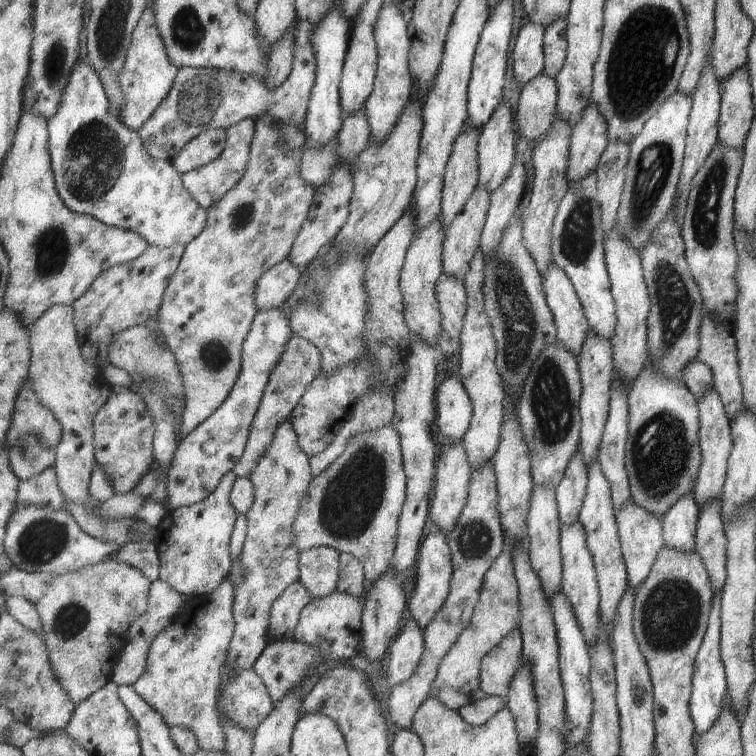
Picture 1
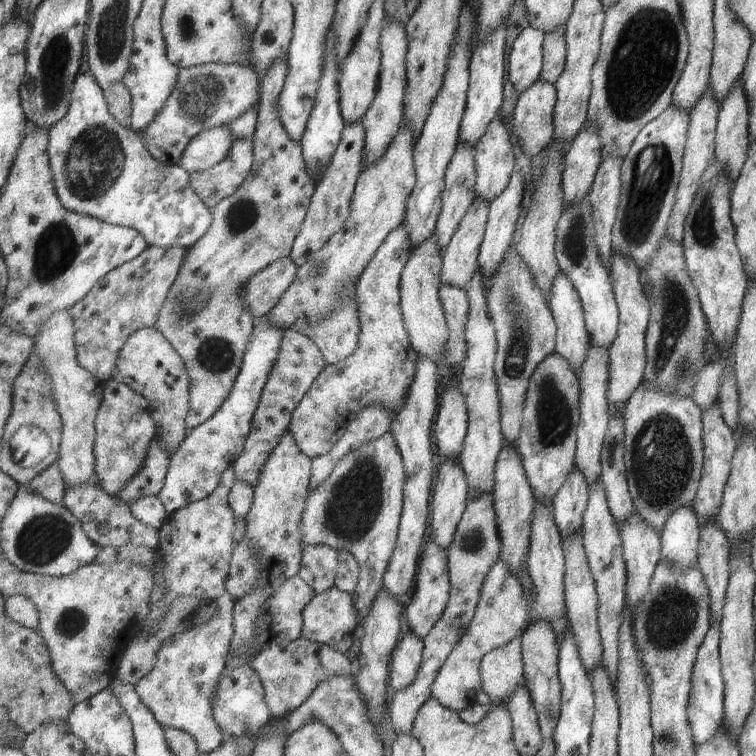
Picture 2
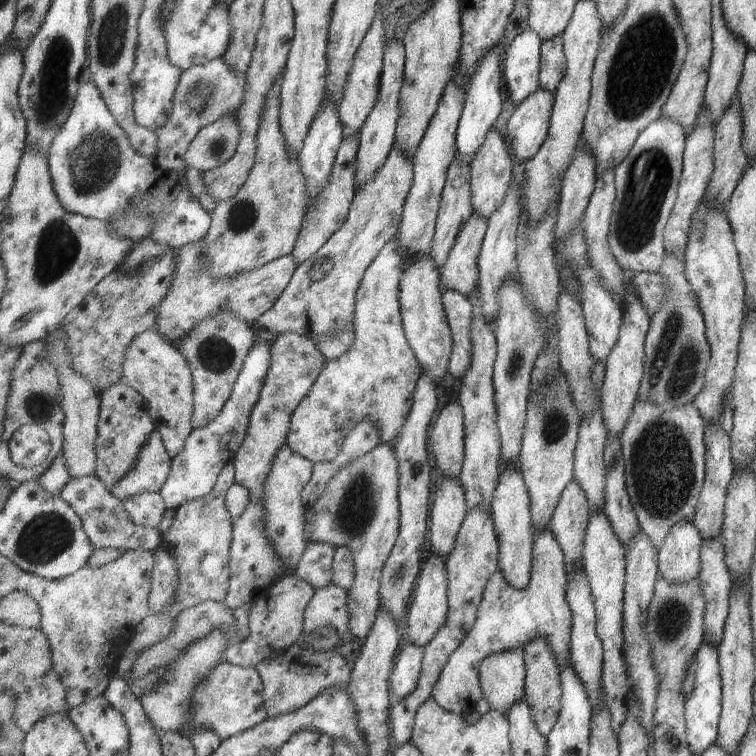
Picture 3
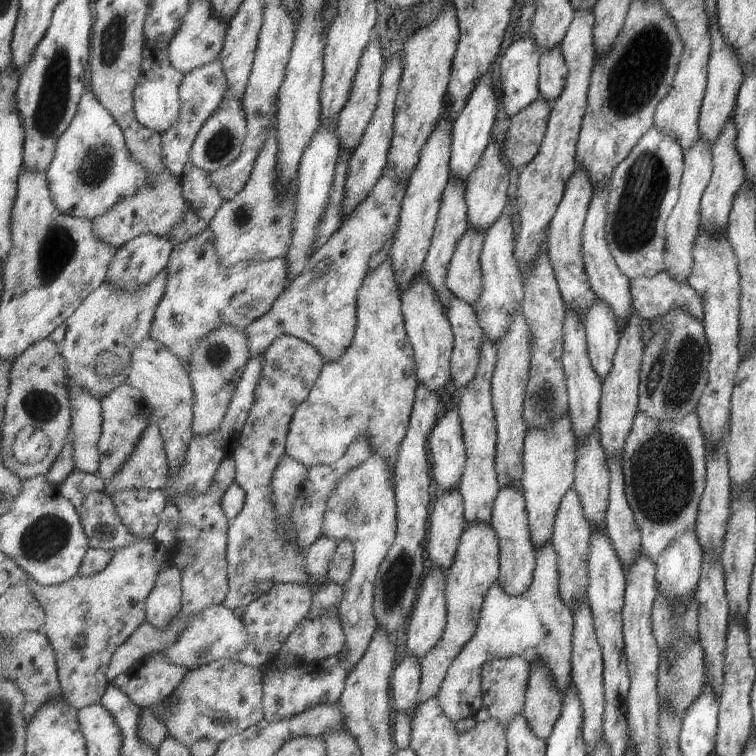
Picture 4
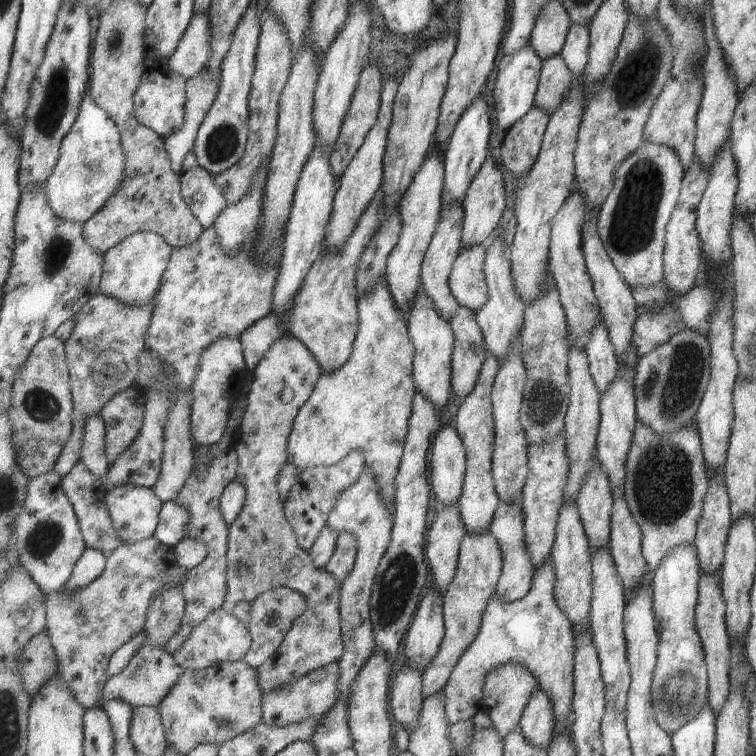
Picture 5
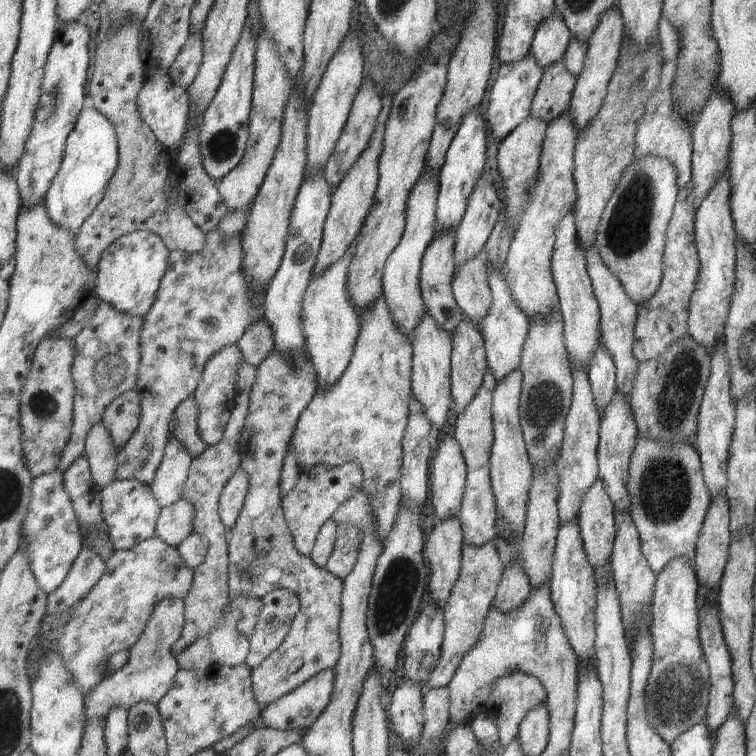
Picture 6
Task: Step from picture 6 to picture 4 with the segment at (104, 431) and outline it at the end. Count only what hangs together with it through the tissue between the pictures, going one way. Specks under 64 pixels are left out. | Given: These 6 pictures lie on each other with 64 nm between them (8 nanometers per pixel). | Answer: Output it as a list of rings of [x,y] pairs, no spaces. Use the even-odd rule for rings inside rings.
[[[70,382],[72,398],[72,438],[74,440],[74,461],[76,469],[99,475],[101,470],[102,452],[98,444],[102,440],[102,401]]]

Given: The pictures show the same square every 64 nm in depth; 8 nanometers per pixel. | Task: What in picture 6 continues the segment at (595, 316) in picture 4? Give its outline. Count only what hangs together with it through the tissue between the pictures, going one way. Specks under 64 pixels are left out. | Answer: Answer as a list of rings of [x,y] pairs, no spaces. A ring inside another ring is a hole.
[[[602,344],[595,351],[588,375],[591,388],[594,391],[596,406],[599,414],[603,416],[605,409],[614,400],[618,383],[615,361]]]

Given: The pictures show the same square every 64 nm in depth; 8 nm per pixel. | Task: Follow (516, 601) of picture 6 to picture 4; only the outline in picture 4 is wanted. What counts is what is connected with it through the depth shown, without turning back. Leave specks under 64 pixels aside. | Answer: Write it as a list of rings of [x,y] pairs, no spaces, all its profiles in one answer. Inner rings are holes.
[[[521,484],[500,489],[490,525],[498,535],[501,550],[501,573],[498,584],[503,591],[512,597],[524,595],[534,581],[537,556],[531,540],[526,498]]]

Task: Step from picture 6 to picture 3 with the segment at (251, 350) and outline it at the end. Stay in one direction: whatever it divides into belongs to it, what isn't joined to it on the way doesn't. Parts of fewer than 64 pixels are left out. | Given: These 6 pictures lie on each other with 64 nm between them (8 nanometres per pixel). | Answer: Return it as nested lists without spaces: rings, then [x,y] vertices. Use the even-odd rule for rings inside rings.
[[[394,147],[374,180],[355,193],[345,224],[313,257],[298,265],[290,285],[273,308],[253,323],[255,343],[273,343],[282,334],[293,332],[317,344],[340,329],[354,326],[358,290],[367,269],[397,236],[414,178],[412,160],[398,147]]]

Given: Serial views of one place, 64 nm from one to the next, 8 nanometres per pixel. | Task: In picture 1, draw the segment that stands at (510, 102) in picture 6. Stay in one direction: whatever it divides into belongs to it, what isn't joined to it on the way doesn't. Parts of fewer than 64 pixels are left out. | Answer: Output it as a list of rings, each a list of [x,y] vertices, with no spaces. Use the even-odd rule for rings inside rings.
[[[529,22],[519,31],[512,50],[513,78],[521,87],[544,72],[546,28]]]

